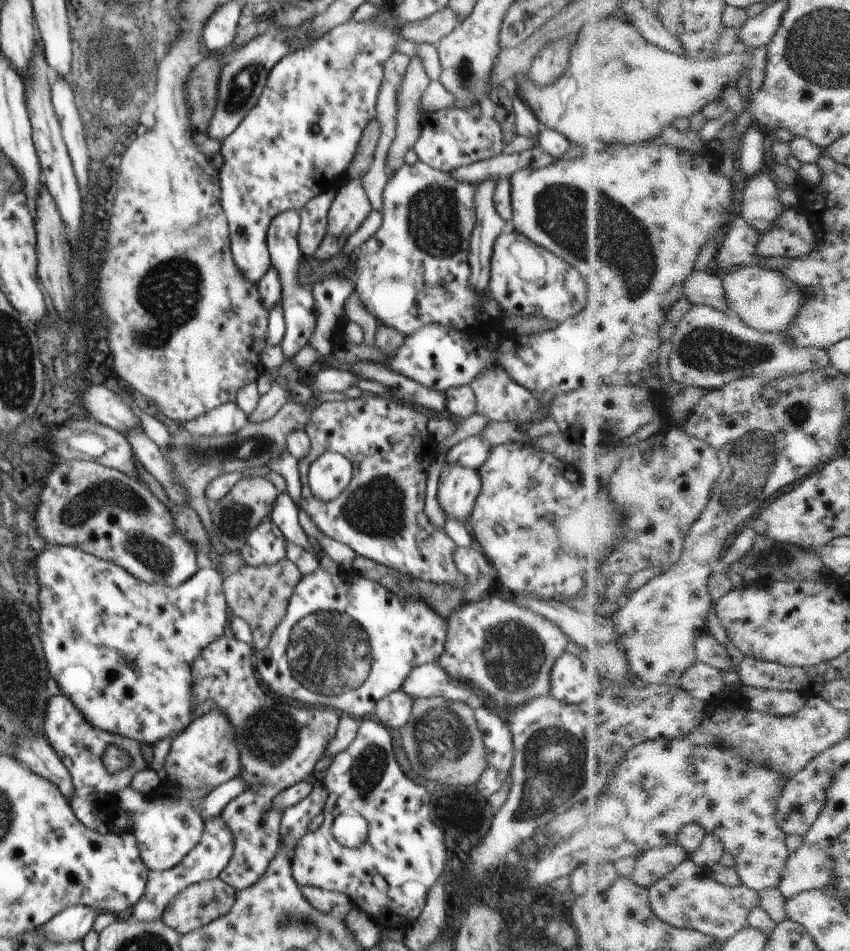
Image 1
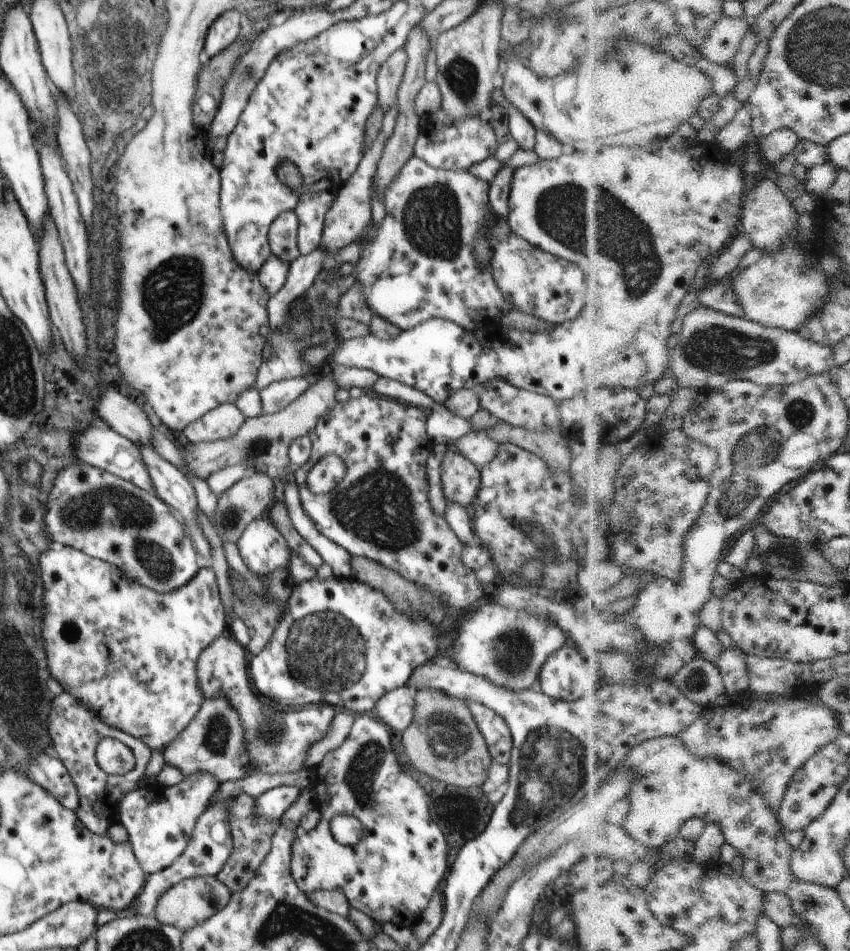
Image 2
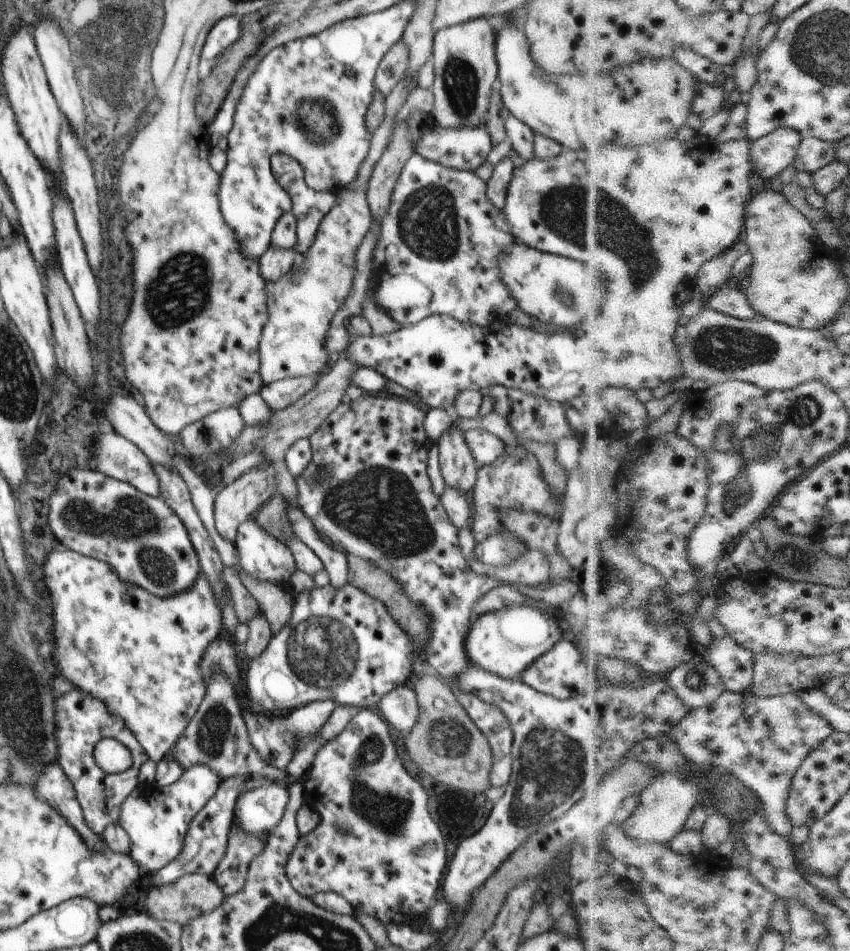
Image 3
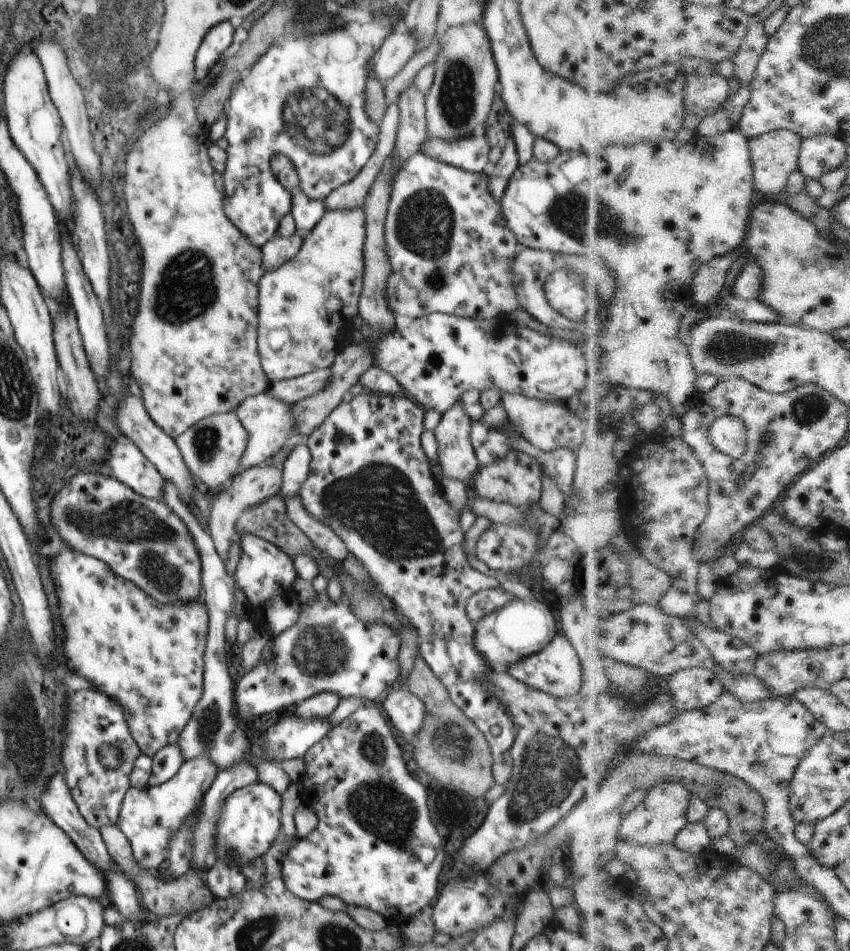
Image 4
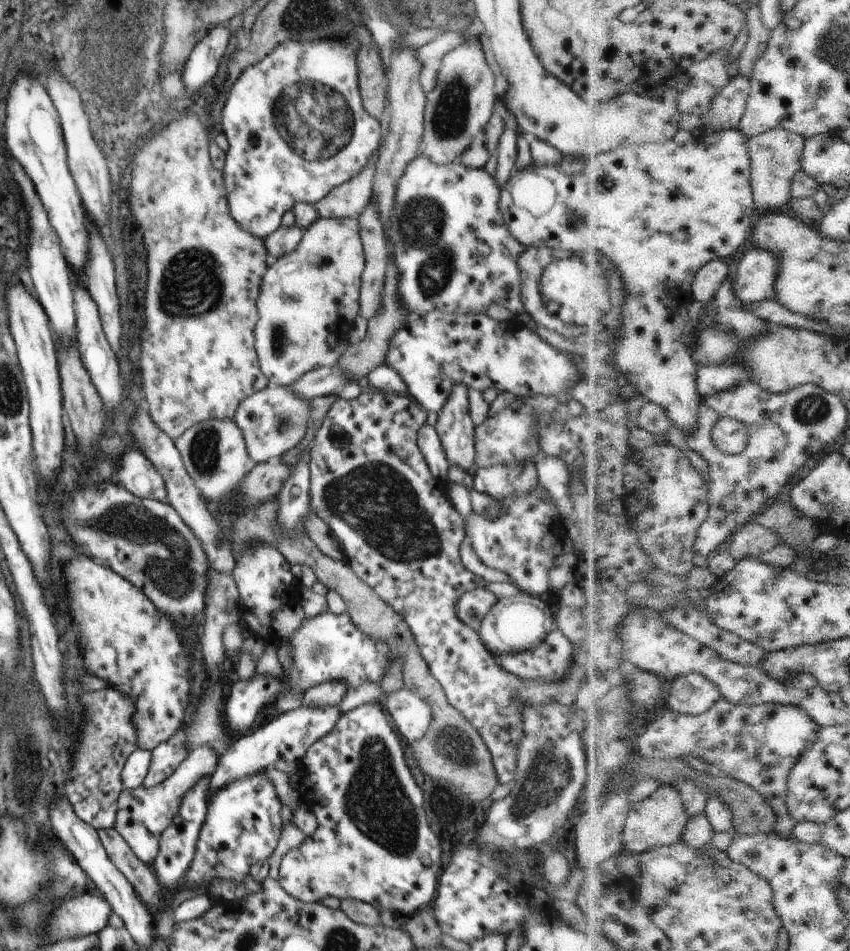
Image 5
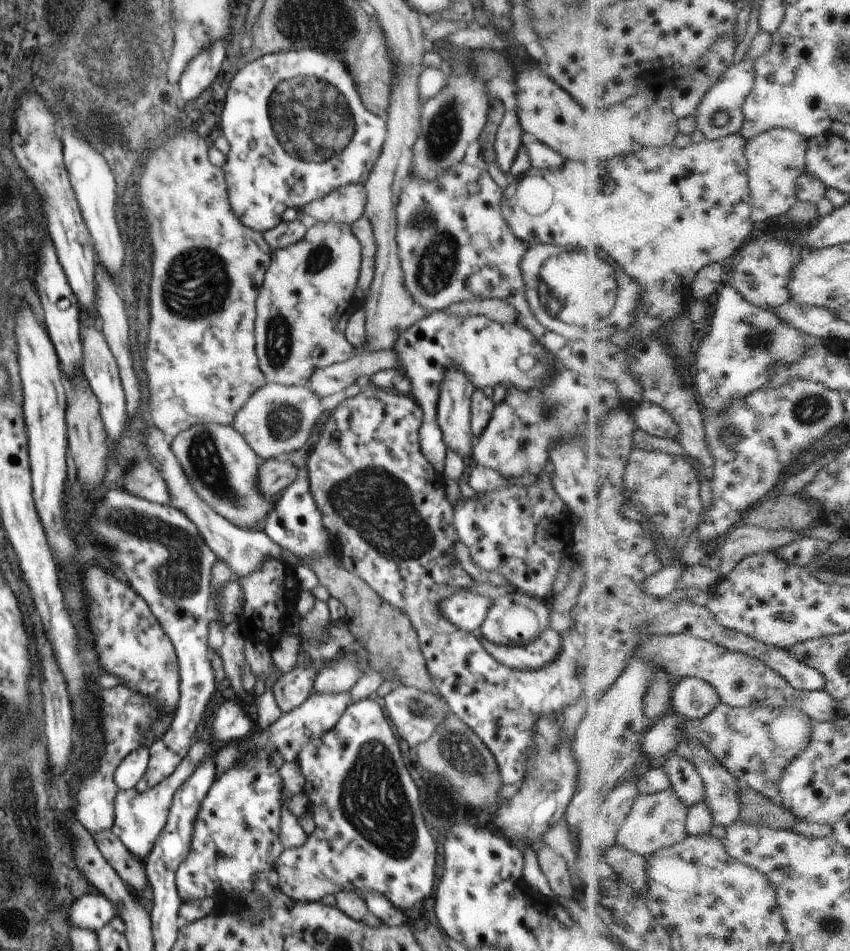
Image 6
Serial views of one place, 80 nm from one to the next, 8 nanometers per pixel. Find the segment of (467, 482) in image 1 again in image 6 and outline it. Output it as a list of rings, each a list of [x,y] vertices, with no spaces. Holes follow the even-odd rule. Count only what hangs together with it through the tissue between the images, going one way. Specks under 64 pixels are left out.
[[[449,367],[443,377],[437,404],[437,423],[445,445],[462,458],[471,456],[471,396],[475,391],[471,380],[458,368]]]

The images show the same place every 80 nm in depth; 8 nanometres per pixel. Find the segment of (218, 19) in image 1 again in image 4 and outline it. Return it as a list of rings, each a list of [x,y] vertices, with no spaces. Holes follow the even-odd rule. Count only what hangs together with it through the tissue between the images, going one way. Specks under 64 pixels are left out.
[[[224,21],[213,26],[203,38],[202,44],[196,53],[195,68],[204,70],[212,68],[222,54],[232,49],[241,32],[232,27],[230,21]]]

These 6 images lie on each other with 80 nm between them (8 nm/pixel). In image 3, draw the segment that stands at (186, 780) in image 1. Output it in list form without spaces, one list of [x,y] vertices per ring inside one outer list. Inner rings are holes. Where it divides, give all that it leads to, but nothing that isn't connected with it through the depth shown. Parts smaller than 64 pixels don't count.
[[[218,671],[213,674],[206,685],[205,695],[198,707],[198,712],[194,713],[193,719],[188,723],[182,736],[169,750],[169,755],[184,770],[194,765],[206,765],[216,772],[221,780],[238,775],[263,774],[272,778],[273,784],[288,786],[286,779],[288,774],[264,762],[252,746],[235,688],[227,676]]]

